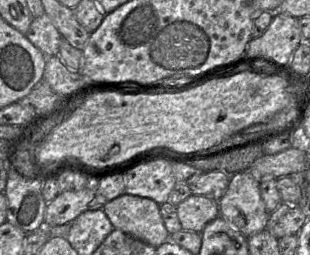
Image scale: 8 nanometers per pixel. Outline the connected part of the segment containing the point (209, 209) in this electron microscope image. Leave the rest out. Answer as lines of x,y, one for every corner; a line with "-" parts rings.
191,195
177,207
182,230
201,233
219,215
218,201
206,196

